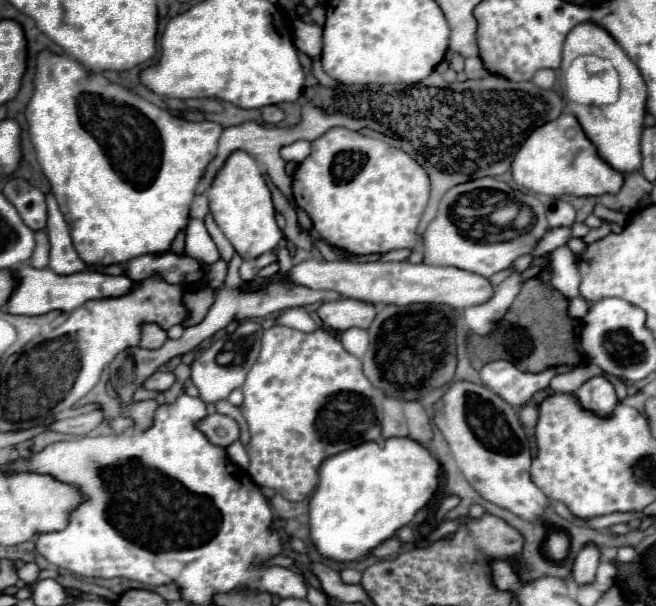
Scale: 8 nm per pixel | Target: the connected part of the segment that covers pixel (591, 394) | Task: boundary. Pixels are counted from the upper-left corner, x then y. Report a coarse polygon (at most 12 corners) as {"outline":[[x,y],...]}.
{"outline":[[604,376],[590,378],[574,392],[584,410],[610,418],[618,404]]}

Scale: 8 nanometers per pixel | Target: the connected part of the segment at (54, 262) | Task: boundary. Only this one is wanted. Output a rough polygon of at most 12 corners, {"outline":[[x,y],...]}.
{"outline":[[46,194],[50,268],[82,272],[68,224],[54,194]]}

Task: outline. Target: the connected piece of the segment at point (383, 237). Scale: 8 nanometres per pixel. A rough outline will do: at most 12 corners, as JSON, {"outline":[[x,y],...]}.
{"outline":[[348,128],[292,174],[298,208],[350,254],[418,248],[430,180]]}

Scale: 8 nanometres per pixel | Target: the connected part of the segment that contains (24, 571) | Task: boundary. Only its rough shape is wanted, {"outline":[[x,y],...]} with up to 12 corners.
{"outline":[[28,562],[18,570],[18,578],[28,586],[38,580],[40,568]]}

